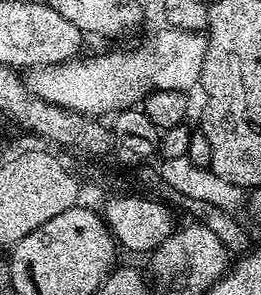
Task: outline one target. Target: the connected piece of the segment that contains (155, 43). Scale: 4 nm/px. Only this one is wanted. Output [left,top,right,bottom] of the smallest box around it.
[25,27,207,118]

